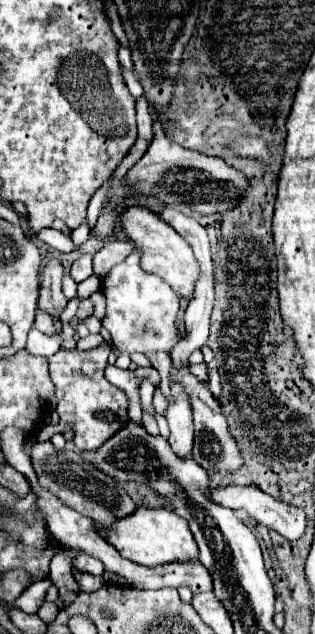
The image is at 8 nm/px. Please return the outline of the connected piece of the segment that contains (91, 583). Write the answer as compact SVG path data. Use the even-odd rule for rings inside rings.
M74 570L74 578L80 584L80 590L98 590L98 586L104 584L102 576L92 576L84 572L76 572L76 570Z

